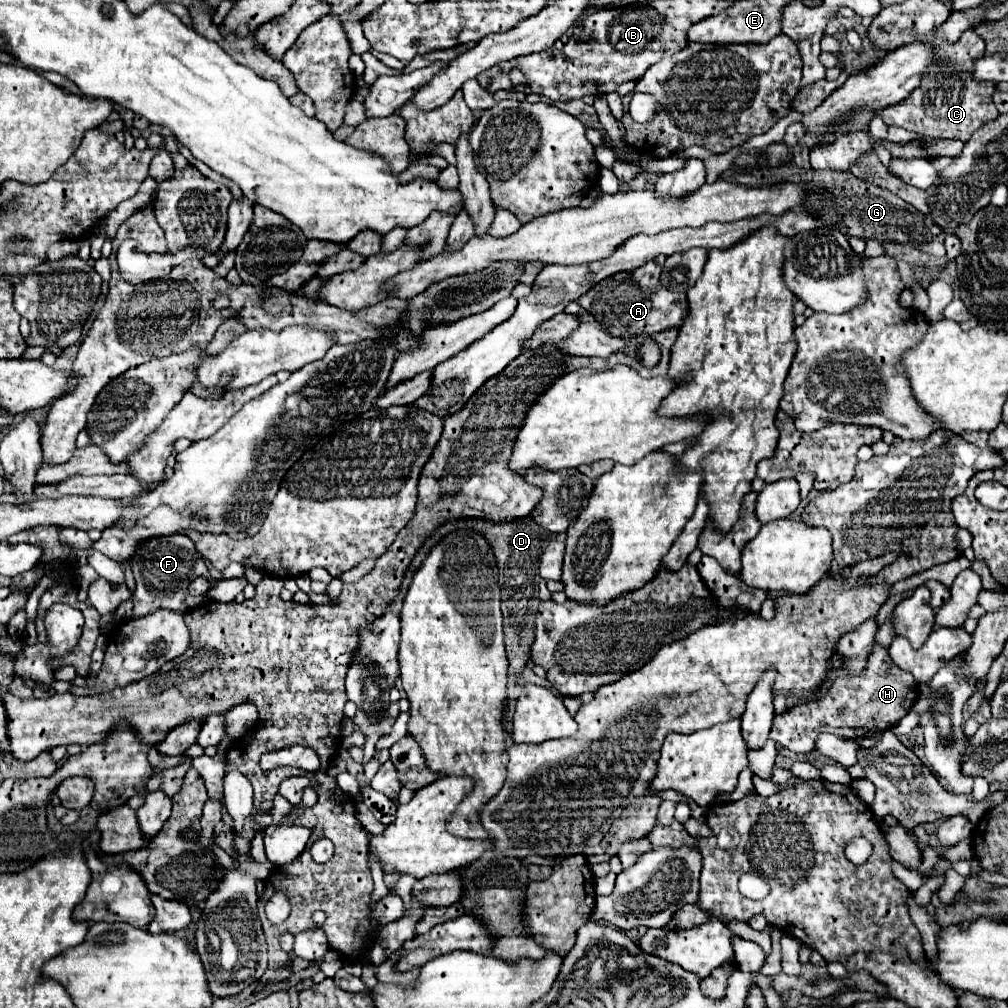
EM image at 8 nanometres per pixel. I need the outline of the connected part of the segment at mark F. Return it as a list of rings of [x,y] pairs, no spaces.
[[[183,533],[161,535],[161,537],[143,541],[137,547],[135,555],[131,557],[131,569],[133,569],[135,583],[137,583],[135,593],[133,593],[133,603],[135,603],[133,617],[147,615],[161,607],[183,611],[185,609],[183,601],[185,601],[189,583],[199,575],[209,577],[209,571],[207,571],[207,565],[201,553],[195,549],[195,543]]]

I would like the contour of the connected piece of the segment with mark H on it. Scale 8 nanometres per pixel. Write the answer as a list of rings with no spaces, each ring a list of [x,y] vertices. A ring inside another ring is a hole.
[[[877,641],[869,653],[869,661],[863,673],[849,675],[843,667],[843,657],[839,657],[837,651],[833,653],[829,665],[835,673],[835,679],[821,699],[793,705],[785,713],[775,715],[769,737],[785,749],[791,749],[795,753],[813,751],[813,739],[819,733],[833,733],[843,739],[877,735],[881,731],[895,727],[919,697],[917,681],[911,677],[911,673],[901,671],[897,665],[893,665],[887,649],[881,647]]]

